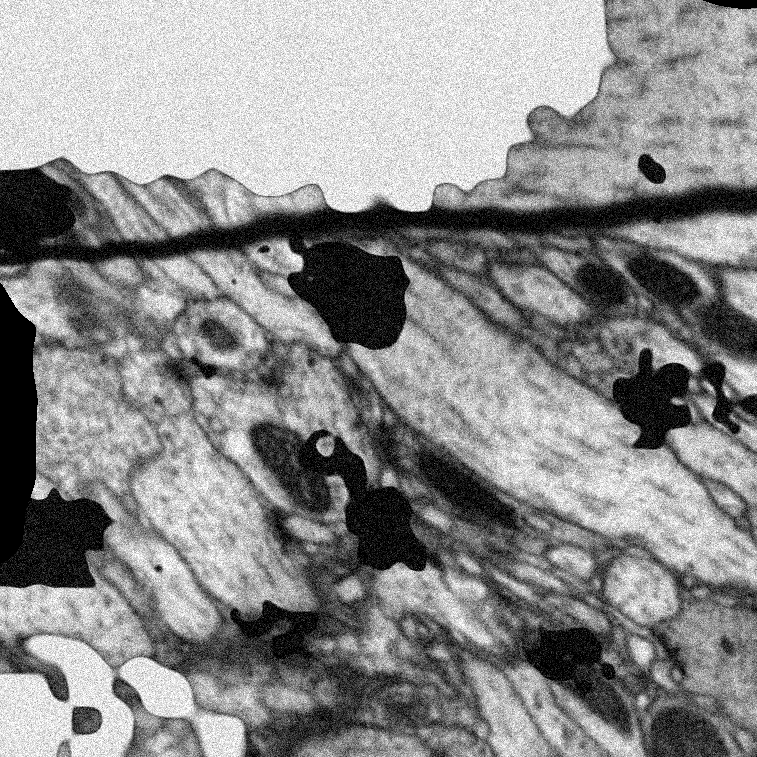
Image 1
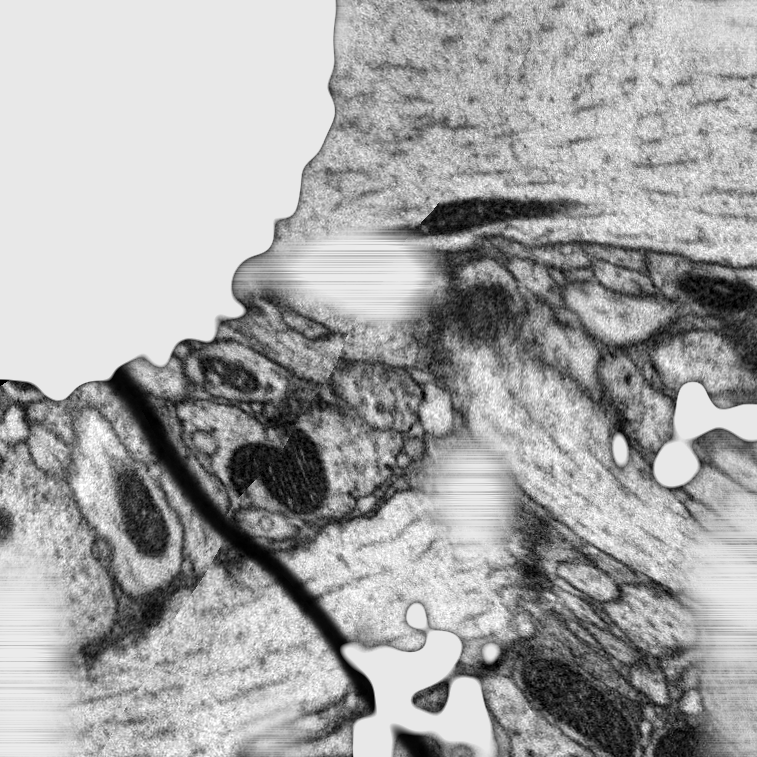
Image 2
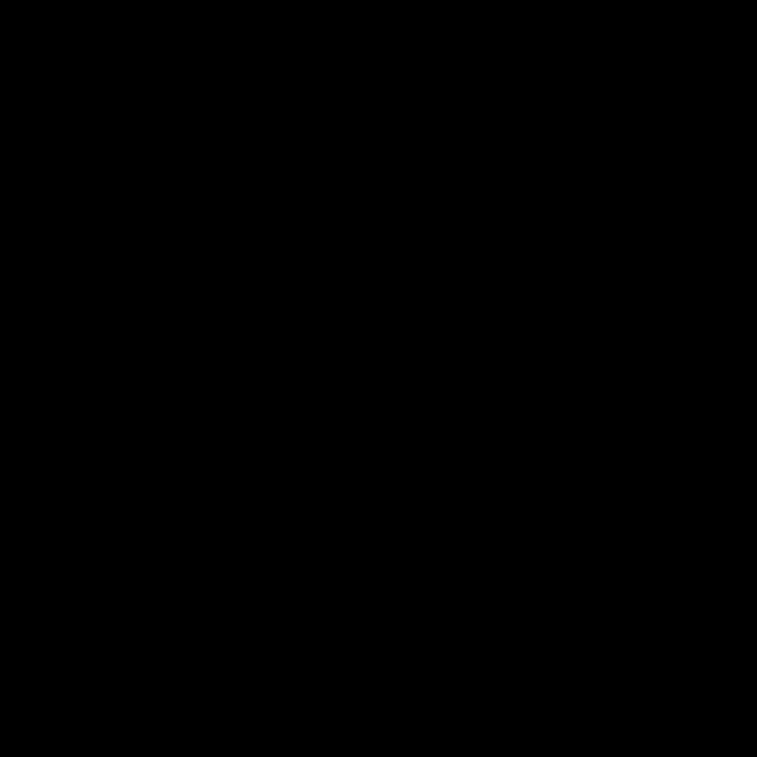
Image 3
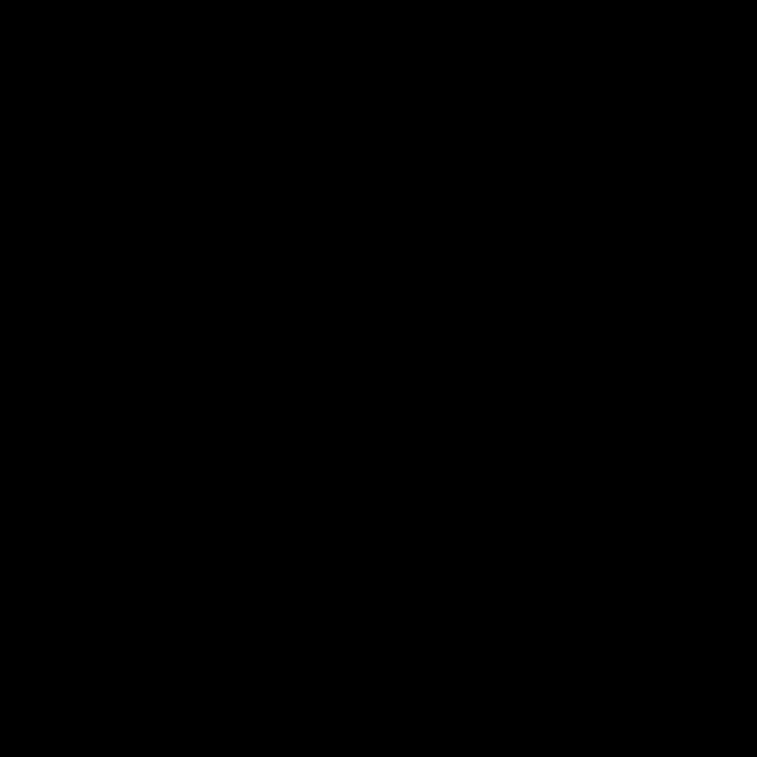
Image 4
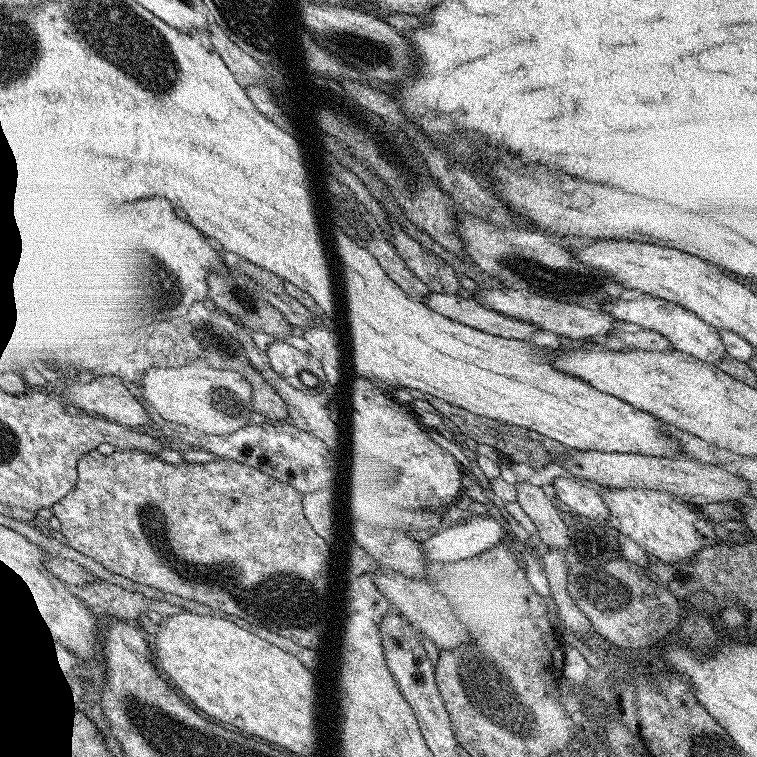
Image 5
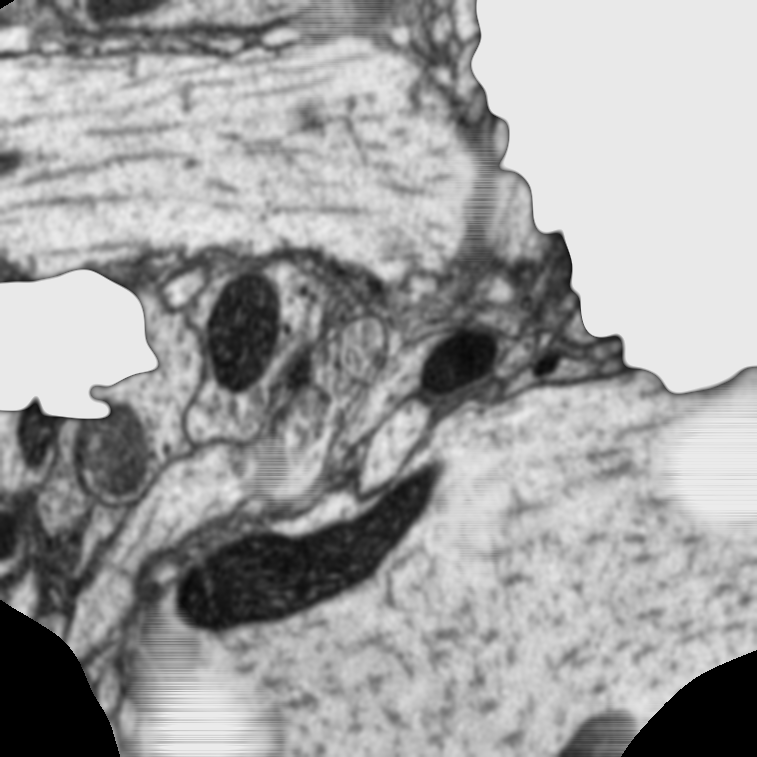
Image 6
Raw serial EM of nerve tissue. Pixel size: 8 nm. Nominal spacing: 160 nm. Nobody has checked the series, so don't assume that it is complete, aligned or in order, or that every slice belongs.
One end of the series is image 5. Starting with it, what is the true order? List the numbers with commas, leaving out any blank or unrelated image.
5, 1, 2, 6

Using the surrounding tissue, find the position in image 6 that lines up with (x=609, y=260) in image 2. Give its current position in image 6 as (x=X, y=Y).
(x=598, y=367)

